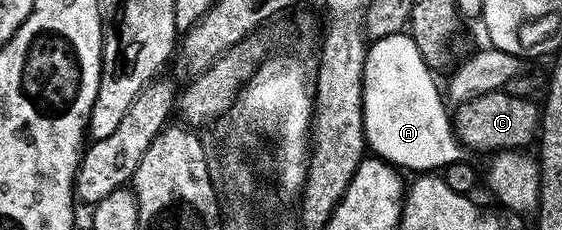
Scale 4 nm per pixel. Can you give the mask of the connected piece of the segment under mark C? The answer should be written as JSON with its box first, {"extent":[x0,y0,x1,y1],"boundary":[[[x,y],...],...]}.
{"extent":[453,90,541,154],"boundary":[[[506,90],[490,92],[458,105],[453,116],[455,135],[464,149],[498,154],[504,150],[527,150],[541,136],[541,108],[531,98],[510,96]]]}

